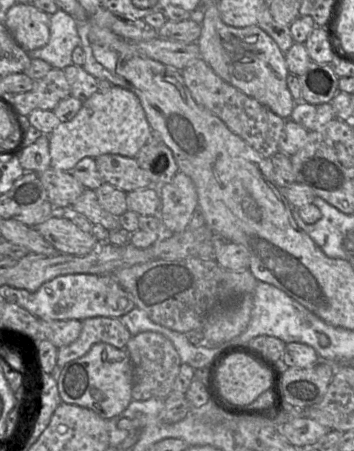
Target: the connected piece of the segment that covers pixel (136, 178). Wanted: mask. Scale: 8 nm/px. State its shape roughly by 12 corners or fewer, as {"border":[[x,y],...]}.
{"border":[[103,154],[103,181],[127,193],[151,186],[134,158]]}

